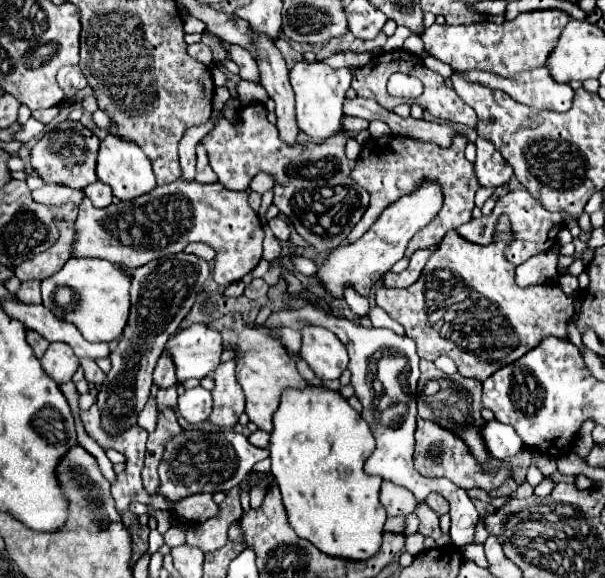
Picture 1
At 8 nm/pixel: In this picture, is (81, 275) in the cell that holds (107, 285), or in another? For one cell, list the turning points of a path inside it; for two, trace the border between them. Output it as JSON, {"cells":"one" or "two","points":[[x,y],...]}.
{"cells":"one","points":[[94,280]]}

